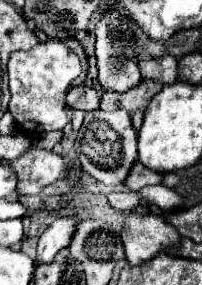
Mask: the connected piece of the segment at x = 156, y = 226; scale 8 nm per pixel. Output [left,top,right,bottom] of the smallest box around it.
[122,212,180,266]

